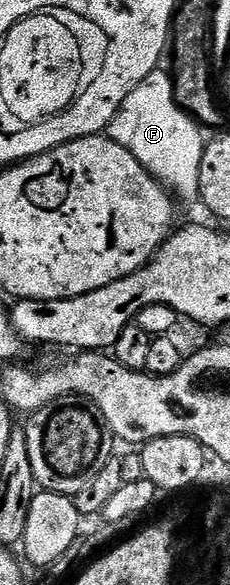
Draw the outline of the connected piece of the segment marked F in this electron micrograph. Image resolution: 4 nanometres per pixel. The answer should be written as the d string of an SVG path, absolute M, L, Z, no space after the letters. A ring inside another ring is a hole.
M158 69L143 77L143 81L127 93L127 101L119 105L119 113L110 121L107 134L132 153L135 161L147 168L180 202L182 199L196 204L201 197L199 169L207 142L200 130L197 120L177 103L172 74Z

